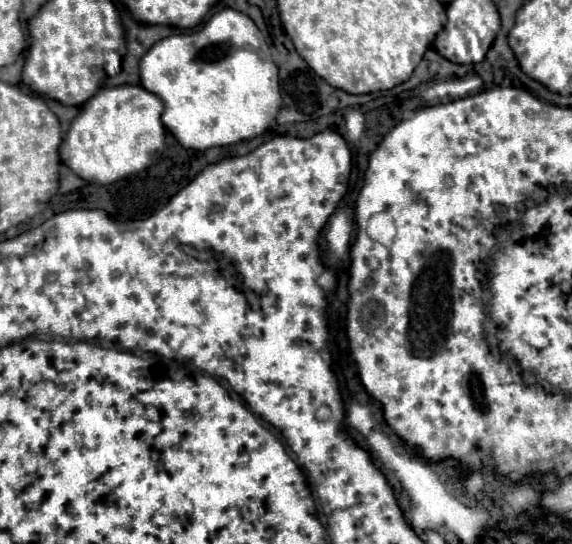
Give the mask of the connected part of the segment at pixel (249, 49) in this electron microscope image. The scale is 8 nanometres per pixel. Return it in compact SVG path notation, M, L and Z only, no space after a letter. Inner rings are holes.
M230 7L214 13L204 23L204 27L194 33L170 35L154 43L140 61L140 79L144 89L164 101L166 109L162 113L162 123L168 127L168 131L172 131L172 135L180 141L182 147L196 151L234 145L238 141L262 135L276 119L282 105L278 67L272 61L270 49L262 33L248 15Z

